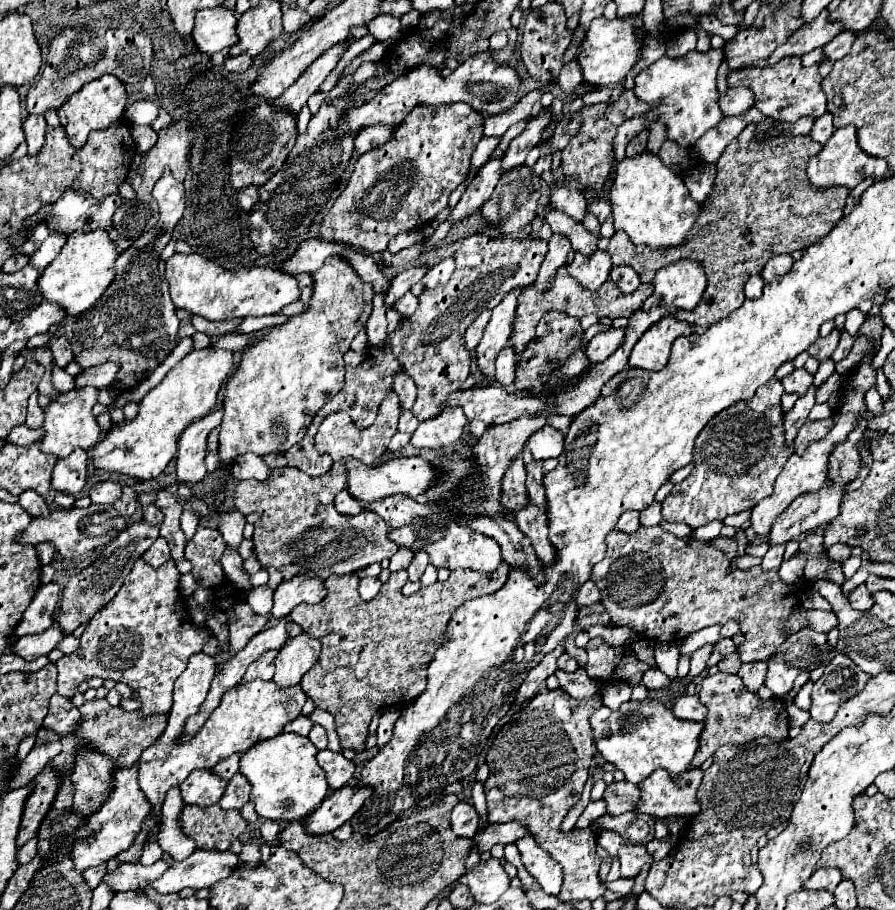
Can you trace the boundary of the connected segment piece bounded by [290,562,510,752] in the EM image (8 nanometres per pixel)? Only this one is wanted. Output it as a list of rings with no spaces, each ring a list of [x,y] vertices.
[[[500,562],[494,572],[460,568],[454,570],[446,582],[434,582],[412,596],[400,592],[400,572],[396,572],[390,574],[390,580],[370,602],[358,596],[356,574],[330,576],[326,580],[328,596],[322,602],[298,604],[298,608],[290,612],[292,622],[322,642],[320,660],[304,674],[300,686],[318,708],[334,716],[342,748],[362,752],[366,748],[370,720],[378,710],[404,708],[418,698],[426,686],[426,668],[442,644],[454,610],[466,600],[502,588],[508,580],[508,572],[508,562]]]

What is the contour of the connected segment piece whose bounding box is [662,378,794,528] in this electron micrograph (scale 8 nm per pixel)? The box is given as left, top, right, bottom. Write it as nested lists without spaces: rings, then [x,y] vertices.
[[[772,378],[756,390],[752,400],[730,406],[706,424],[696,438],[696,466],[692,474],[680,484],[674,484],[670,496],[662,502],[664,520],[684,522],[690,528],[698,528],[712,520],[724,520],[730,514],[750,510],[762,498],[772,494],[782,466],[794,454],[794,446],[784,444],[782,394],[782,382]]]

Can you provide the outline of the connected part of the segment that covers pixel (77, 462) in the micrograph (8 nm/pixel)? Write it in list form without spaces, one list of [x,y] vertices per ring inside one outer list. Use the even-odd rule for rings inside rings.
[[[74,450],[74,454],[60,458],[52,472],[52,488],[64,494],[78,494],[86,484],[88,456],[86,450]]]

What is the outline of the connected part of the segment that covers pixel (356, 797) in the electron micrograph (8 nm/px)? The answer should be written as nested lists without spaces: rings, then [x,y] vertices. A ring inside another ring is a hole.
[[[344,786],[334,790],[314,814],[310,814],[308,820],[304,820],[304,828],[312,836],[324,836],[334,832],[338,826],[342,826],[346,820],[350,820],[360,806],[370,798],[372,790],[368,788],[352,788]]]

